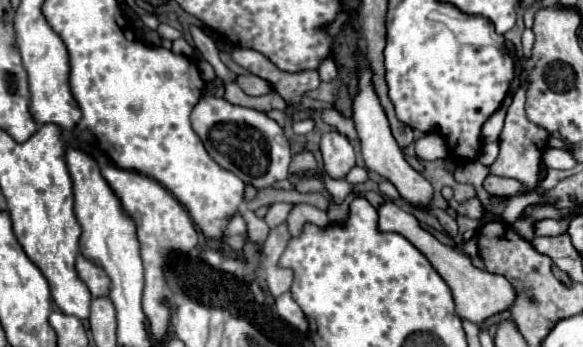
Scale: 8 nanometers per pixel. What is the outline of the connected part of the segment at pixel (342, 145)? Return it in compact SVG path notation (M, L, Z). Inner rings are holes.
M331 132L321 138L321 154L325 162L325 172L335 180L343 180L355 166L353 146L339 132Z

